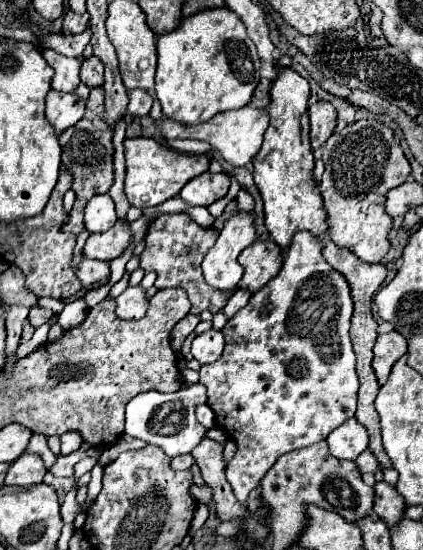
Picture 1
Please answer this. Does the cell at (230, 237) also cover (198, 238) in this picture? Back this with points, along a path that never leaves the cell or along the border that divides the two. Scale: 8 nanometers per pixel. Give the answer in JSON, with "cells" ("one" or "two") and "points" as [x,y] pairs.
{"cells":"two","points":[[220,233],[215,245],[207,252],[205,259],[202,261],[203,276],[209,286],[221,292],[235,291]]}

